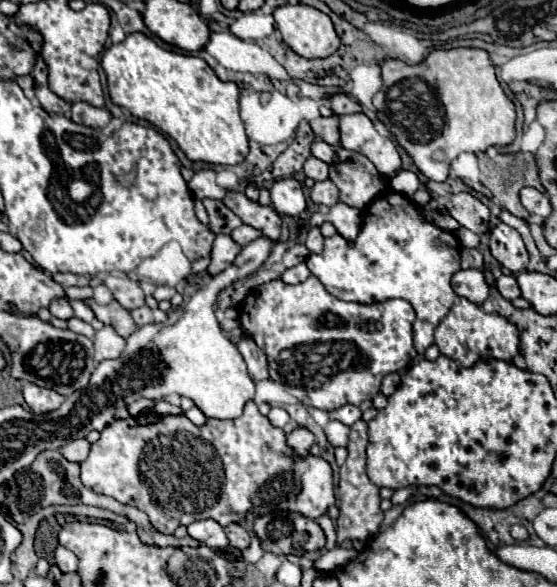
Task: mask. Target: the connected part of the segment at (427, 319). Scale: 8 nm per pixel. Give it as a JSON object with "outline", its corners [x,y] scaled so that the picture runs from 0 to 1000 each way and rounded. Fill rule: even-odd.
{"outline":[[[689,324],[654,358],[650,388],[636,416],[625,416],[618,402],[600,399],[582,409],[578,433],[553,436],[549,450],[582,491],[610,511],[646,518],[700,508],[732,511],[747,528],[743,593],[761,606],[765,593],[779,586],[783,555],[804,535],[819,508],[808,474],[826,460],[826,412],[815,395],[768,378],[761,358],[743,341]]]}

